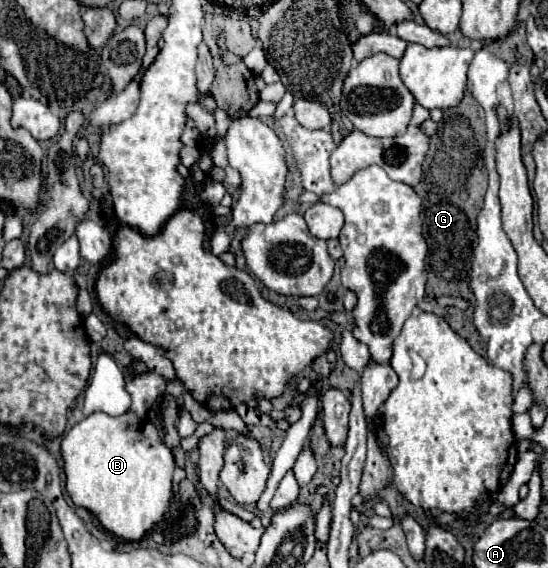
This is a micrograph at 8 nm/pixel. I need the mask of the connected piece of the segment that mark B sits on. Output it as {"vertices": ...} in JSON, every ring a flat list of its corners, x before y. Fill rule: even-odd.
{"vertices":[[157,373,137,375,125,385,127,393,131,395,131,407,127,413,119,417,105,415,103,411,95,411,89,417,85,417,81,423,77,423,67,435,63,435,61,441,61,455,63,455,63,469,67,477,67,493,75,507,85,507,91,511,101,527,115,535,121,541,141,541,147,533,155,529,157,523,163,521,163,517,169,511,171,505,171,481,173,471,177,467,175,455,169,445,163,443,157,427,157,419,161,417,161,399,165,393,165,379]]}

